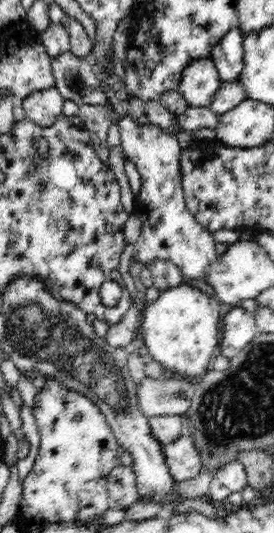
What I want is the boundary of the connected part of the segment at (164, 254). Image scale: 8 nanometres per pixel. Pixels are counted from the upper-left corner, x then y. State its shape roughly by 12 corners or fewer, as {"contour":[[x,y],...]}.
{"contour":[[118,125],[141,176],[132,260],[205,281],[216,242],[187,208],[175,135]]}

